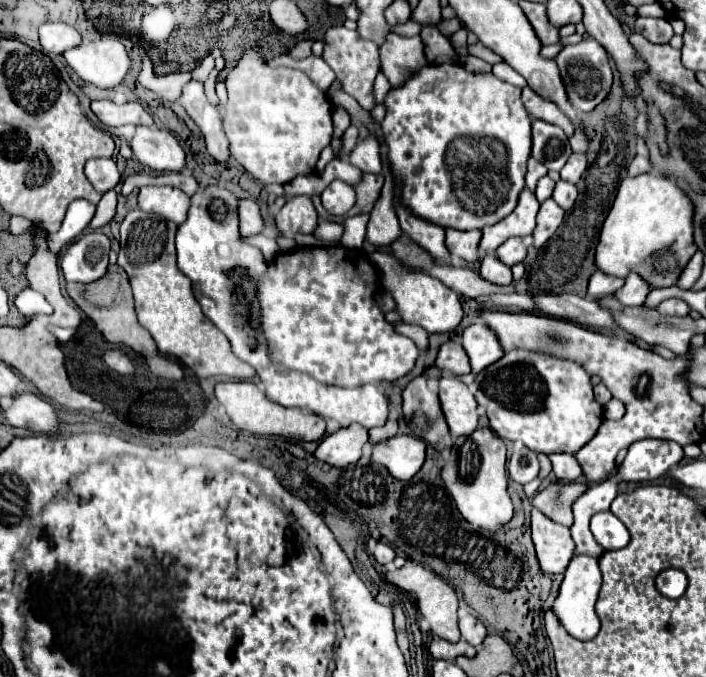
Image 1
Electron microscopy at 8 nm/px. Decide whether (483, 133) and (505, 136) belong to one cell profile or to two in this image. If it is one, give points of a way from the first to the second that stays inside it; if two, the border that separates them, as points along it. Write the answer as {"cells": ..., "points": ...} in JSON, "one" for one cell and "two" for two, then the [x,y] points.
{"cells":"one","points":[[502,134]]}

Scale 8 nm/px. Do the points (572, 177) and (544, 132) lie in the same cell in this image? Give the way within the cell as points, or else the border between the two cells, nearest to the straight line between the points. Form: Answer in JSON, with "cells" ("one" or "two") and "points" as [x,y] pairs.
{"cells":"two","points":[[560,172],[564,168],[564,165],[566,165],[568,159],[572,156],[573,153]]}

